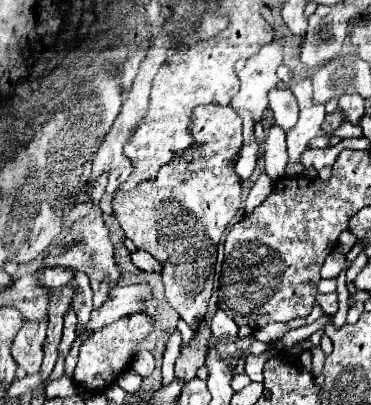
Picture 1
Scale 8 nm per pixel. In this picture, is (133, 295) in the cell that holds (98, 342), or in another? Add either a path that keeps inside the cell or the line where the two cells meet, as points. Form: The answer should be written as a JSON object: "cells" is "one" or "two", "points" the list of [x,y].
{"cells":"two","points":[[88,334],[108,326],[113,321],[143,313]]}

